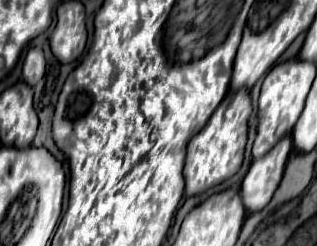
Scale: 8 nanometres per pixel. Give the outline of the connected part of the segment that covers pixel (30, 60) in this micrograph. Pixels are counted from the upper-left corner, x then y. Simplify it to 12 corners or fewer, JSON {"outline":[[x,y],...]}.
{"outline":[[41,47],[27,51],[21,73],[35,85],[45,73]]}

